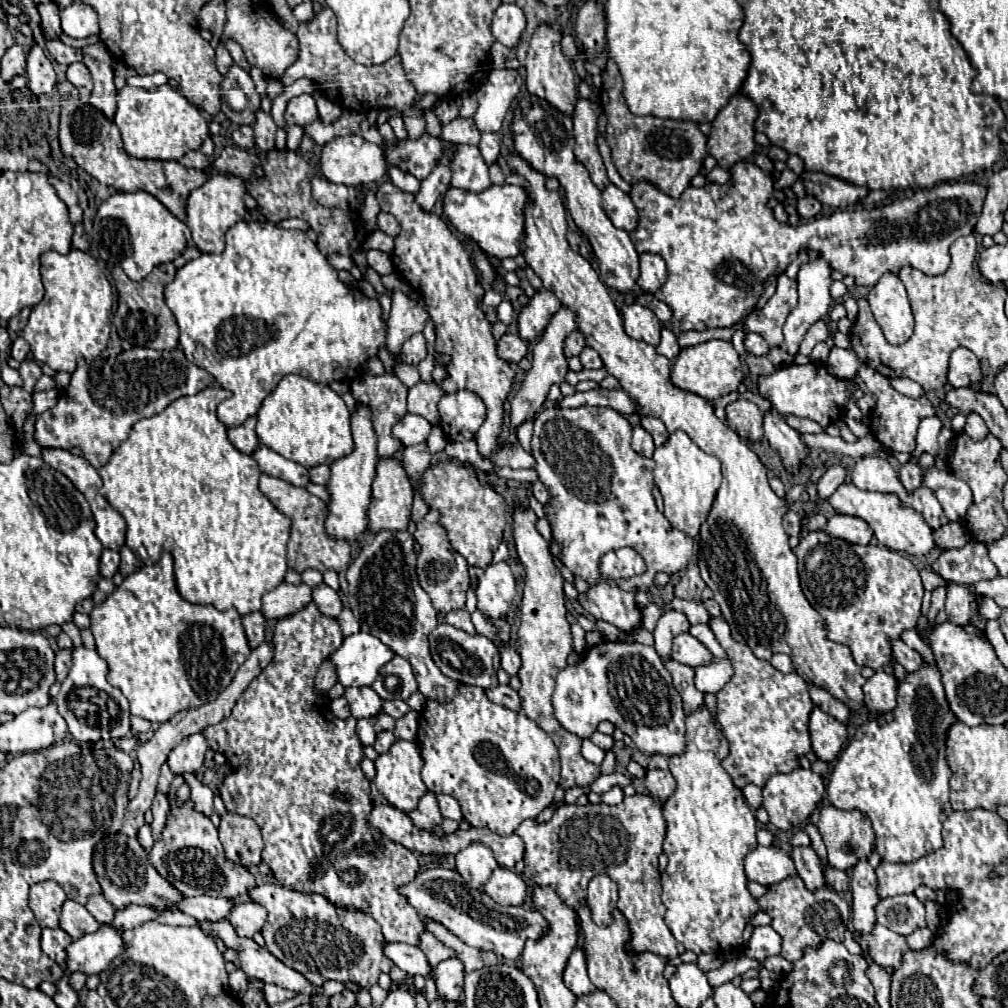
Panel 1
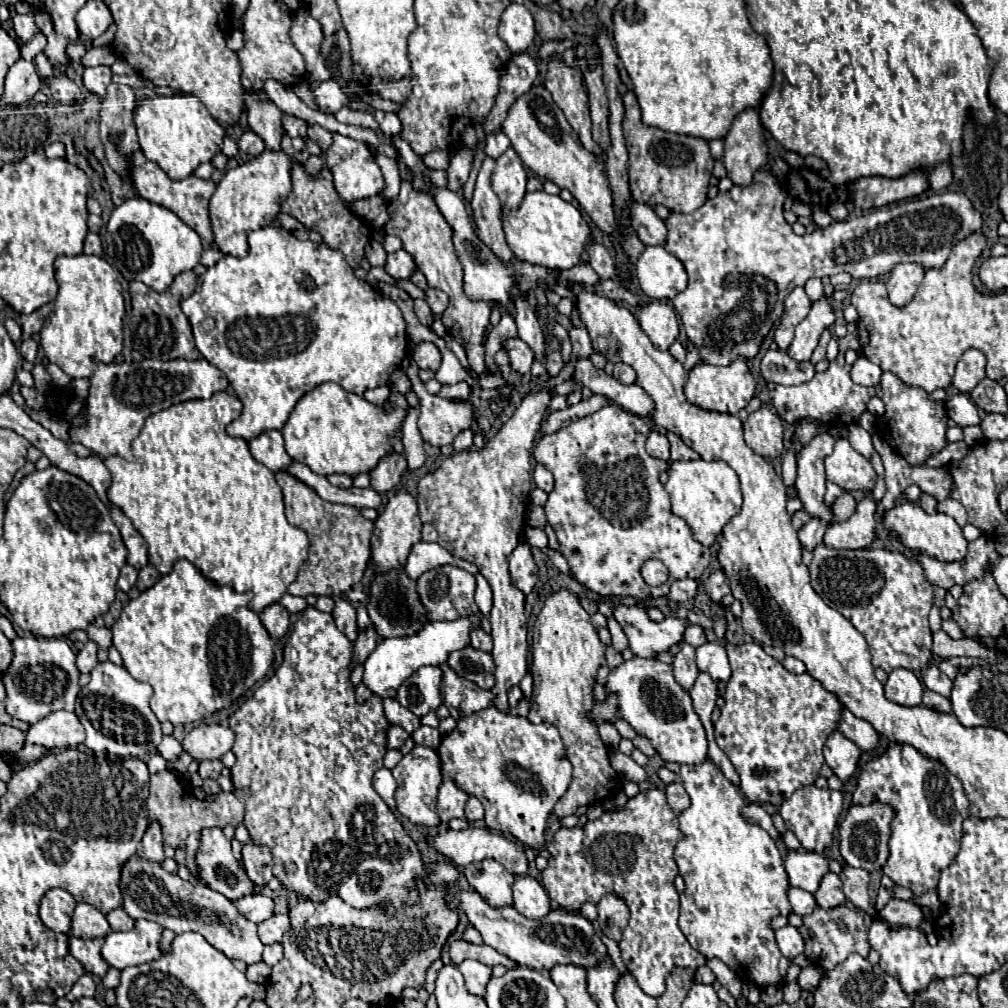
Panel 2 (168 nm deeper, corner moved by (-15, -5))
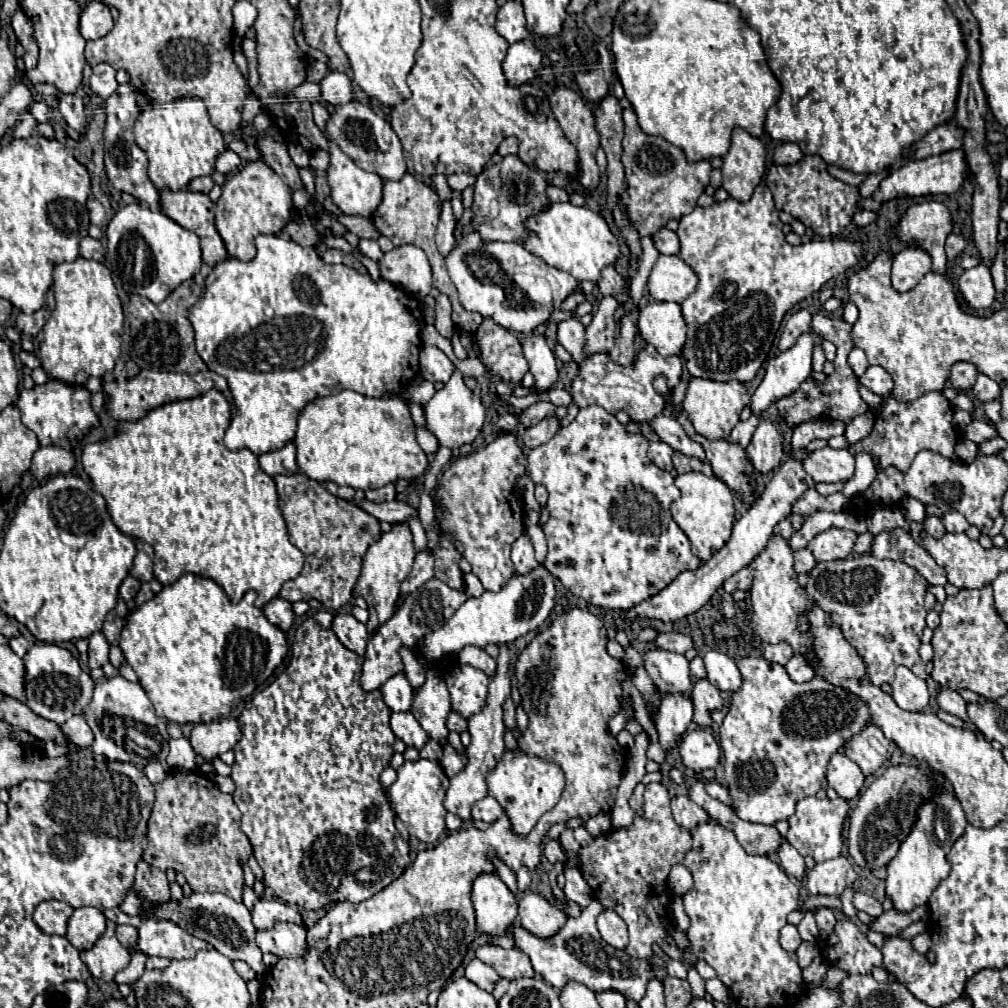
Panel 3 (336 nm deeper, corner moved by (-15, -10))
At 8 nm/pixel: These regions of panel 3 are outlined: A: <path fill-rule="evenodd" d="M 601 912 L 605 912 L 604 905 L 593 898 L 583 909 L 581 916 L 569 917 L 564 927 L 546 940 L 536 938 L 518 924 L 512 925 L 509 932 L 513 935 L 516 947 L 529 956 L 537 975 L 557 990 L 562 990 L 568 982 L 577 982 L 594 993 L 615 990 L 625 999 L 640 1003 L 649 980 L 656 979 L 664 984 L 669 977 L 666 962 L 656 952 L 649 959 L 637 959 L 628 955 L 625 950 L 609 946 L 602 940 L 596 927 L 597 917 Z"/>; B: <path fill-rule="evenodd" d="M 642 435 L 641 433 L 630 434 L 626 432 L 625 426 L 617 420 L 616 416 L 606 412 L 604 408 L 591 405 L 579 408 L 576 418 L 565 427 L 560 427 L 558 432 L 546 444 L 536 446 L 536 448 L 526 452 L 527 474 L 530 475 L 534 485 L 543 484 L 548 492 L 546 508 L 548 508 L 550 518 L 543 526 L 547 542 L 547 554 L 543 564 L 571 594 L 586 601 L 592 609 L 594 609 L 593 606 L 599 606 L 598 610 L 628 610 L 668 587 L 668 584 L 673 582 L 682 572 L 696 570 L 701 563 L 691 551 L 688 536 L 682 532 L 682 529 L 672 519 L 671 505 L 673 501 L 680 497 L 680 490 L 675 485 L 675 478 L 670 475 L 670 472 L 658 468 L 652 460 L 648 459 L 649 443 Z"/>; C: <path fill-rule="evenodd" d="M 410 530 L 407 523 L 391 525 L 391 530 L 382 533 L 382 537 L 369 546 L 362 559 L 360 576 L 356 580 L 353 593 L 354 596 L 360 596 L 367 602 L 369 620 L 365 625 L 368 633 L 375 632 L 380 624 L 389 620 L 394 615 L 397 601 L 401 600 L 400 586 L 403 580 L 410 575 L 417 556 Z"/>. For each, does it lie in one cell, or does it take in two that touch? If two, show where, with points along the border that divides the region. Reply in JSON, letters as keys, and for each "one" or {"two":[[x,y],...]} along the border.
{"A":"one","B":"one","C":"one"}

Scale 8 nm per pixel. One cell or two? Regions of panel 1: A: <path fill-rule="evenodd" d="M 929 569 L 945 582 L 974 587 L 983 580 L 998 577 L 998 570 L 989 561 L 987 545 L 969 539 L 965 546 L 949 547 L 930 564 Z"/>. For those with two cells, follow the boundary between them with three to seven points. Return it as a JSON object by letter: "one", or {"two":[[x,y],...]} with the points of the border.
{"A":"one"}

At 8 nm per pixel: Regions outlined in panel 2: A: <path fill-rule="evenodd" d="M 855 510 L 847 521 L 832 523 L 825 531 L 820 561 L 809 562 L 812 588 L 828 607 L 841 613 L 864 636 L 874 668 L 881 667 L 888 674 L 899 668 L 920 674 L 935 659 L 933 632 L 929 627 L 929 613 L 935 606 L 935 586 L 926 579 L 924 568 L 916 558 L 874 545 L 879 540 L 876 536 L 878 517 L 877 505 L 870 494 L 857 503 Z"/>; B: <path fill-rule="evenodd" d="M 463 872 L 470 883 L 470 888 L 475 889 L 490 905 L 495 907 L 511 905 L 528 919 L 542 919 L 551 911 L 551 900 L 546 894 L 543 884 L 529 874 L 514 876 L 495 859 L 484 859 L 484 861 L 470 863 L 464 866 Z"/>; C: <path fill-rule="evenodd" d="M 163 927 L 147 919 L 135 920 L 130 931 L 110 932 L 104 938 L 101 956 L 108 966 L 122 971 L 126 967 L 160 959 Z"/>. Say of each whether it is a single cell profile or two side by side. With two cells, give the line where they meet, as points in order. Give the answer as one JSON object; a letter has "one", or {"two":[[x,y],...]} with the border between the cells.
{"A":{"two":[[823,543],[828,546],[846,549],[864,548],[873,545]]},"B":{"two":[[515,876],[511,885],[513,905]]},"C":"one"}

